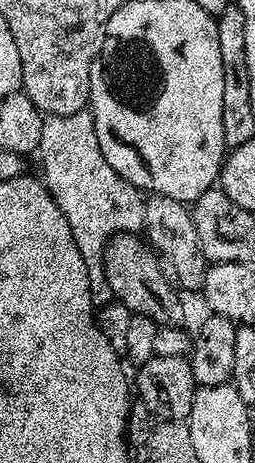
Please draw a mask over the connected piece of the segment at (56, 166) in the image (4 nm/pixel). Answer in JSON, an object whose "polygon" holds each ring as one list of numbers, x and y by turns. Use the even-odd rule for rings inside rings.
{"polygon":[[91,110,47,116,42,125,39,155,40,167,44,170,42,182,54,197,58,209,62,209,70,225,70,233,74,233,74,241,88,267,88,284,92,286,92,294,97,300,107,300,110,292,104,282,104,247,115,235,143,232,141,192,114,173,106,157,102,157]]}

